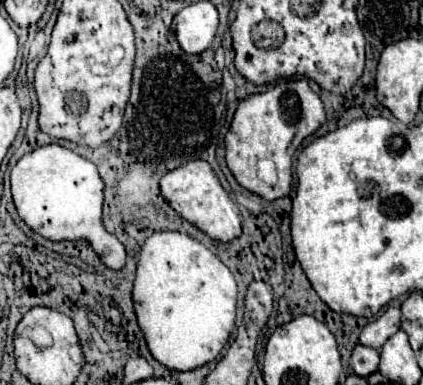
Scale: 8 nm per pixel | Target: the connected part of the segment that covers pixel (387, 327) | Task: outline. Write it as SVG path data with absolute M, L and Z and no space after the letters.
M389 307L379 319L363 327L359 335L359 343L373 347L375 351L381 351L385 341L399 331L399 319L401 319L401 309Z

